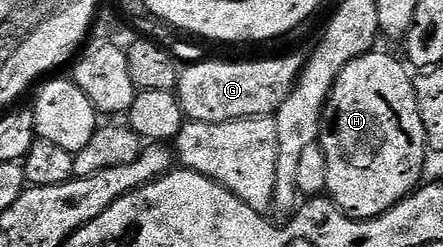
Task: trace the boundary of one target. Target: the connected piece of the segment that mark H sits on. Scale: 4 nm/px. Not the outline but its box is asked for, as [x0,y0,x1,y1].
[318,50,427,219]

